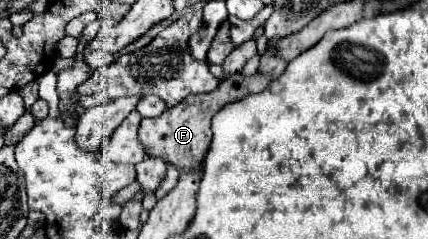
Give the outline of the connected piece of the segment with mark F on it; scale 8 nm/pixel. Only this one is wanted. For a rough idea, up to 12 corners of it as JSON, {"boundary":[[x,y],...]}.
{"boundary":[[235,73],[213,93],[185,97],[143,119],[147,155],[197,167],[213,115],[263,91],[271,77]]}

